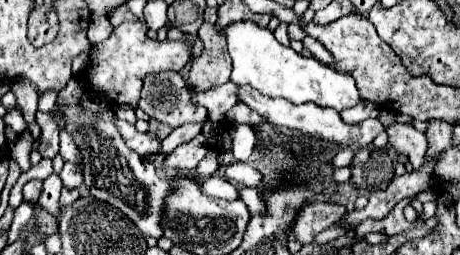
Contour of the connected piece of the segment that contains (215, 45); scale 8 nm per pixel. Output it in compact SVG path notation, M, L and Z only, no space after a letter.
M209 23L201 25L199 37L203 39L203 53L191 61L189 71L189 87L193 93L201 93L229 81L229 53L225 49L225 37Z

